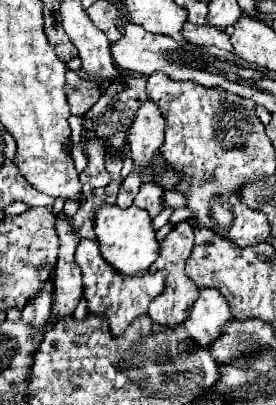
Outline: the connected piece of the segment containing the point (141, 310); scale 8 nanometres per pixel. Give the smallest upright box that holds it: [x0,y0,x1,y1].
[76,238,166,336]

